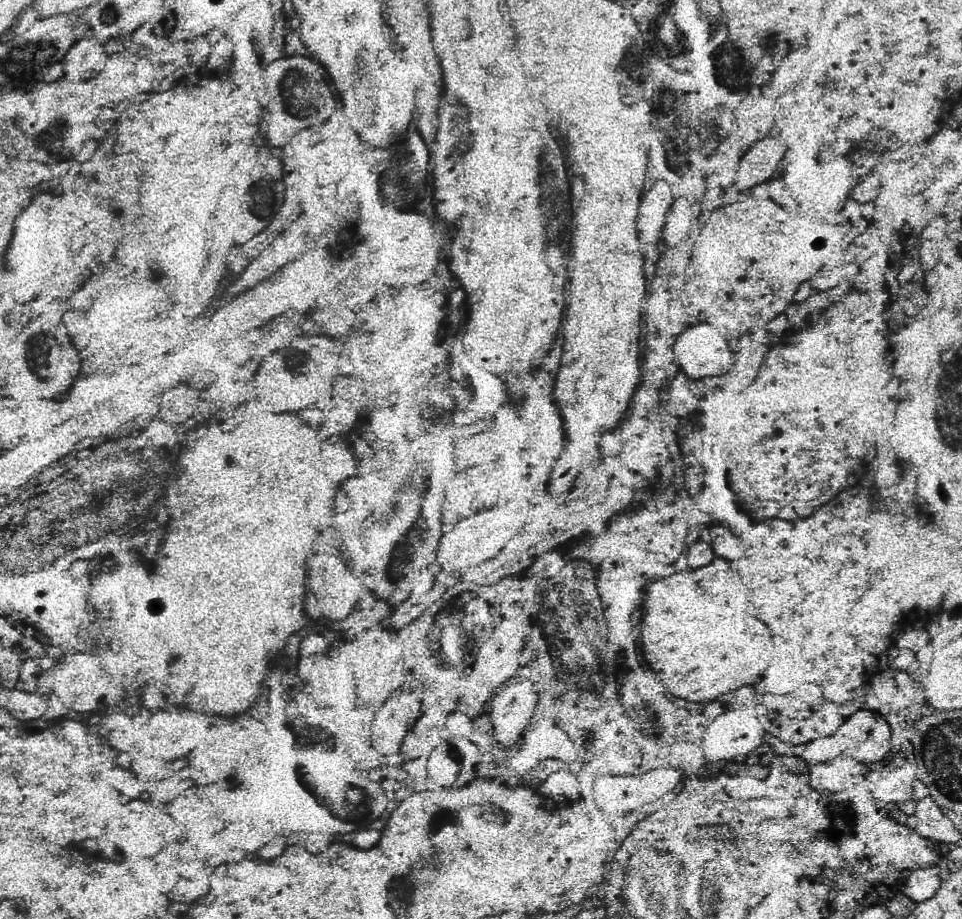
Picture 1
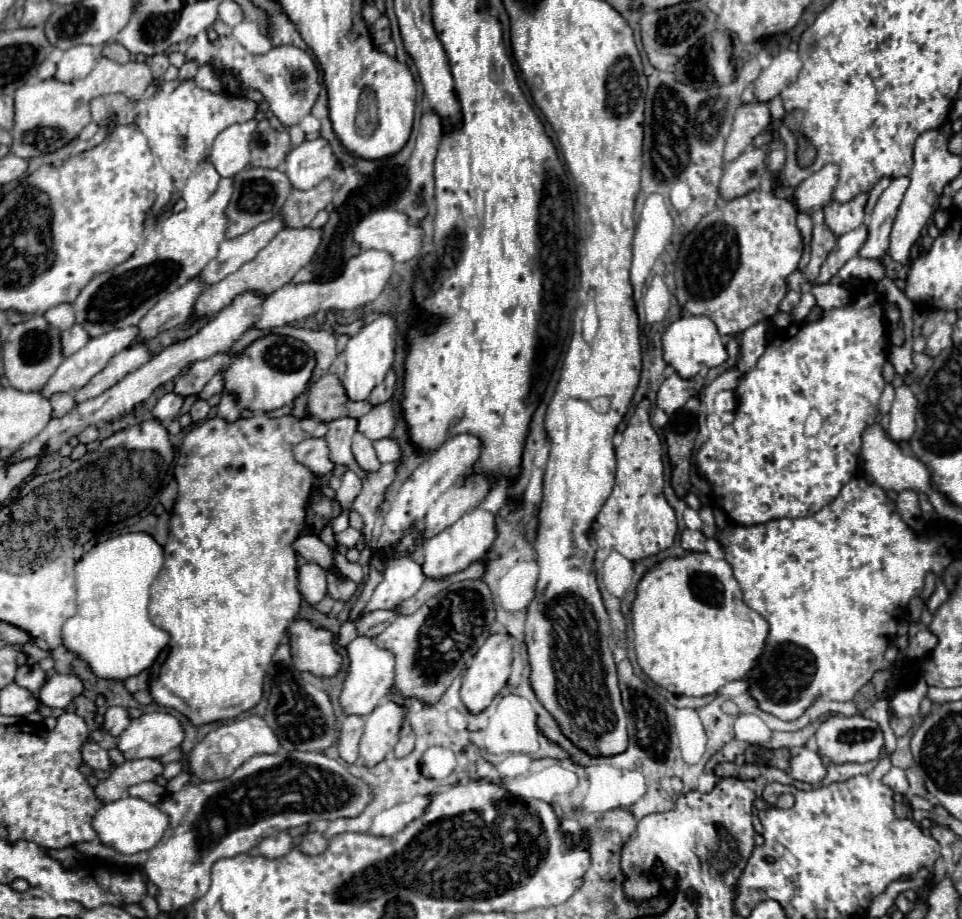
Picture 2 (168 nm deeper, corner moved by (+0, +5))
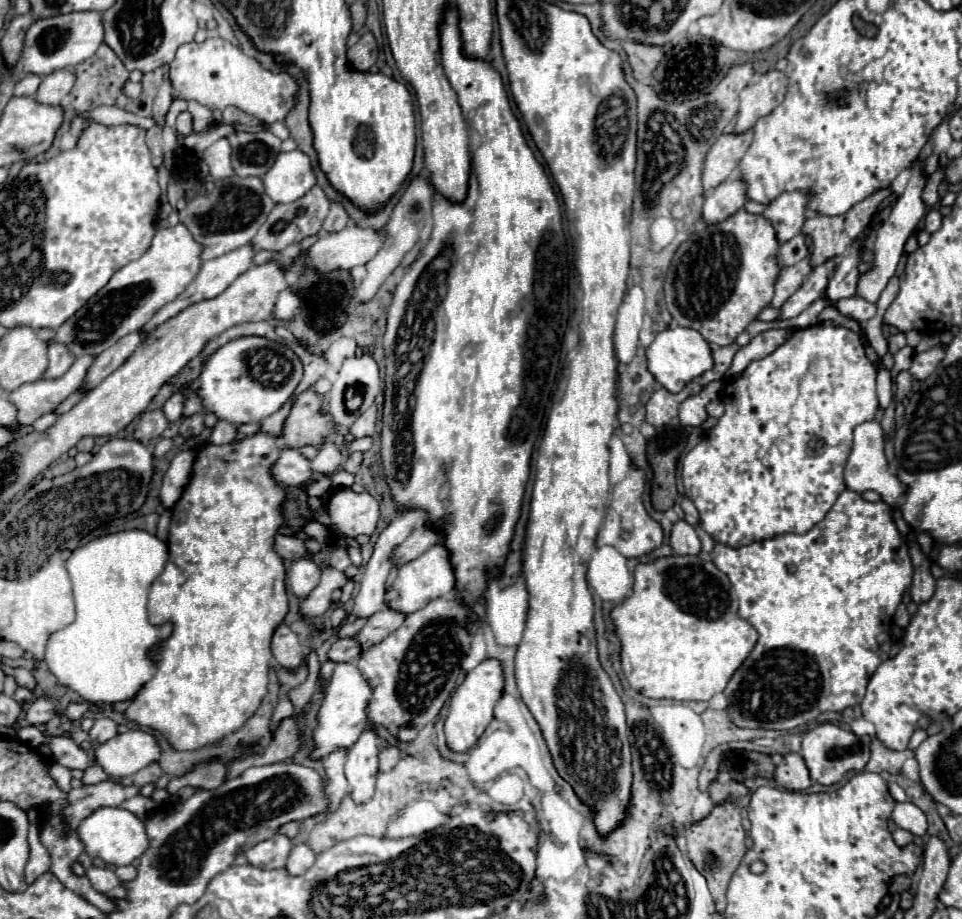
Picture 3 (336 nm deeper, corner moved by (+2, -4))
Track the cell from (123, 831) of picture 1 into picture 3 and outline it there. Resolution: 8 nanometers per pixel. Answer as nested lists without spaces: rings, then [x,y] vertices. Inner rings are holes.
[[[105,807],[105,809],[93,811],[89,817],[85,817],[85,821],[81,821],[81,825],[77,827],[77,835],[89,857],[101,857],[105,863],[115,867],[131,865],[131,861],[141,857],[149,847],[143,821],[135,817],[131,811],[119,809],[119,807],[117,809]]]

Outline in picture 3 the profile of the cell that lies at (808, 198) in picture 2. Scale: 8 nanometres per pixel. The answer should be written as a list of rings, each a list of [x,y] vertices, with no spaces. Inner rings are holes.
[[[793,191],[793,193],[781,193],[781,197],[773,199],[765,209],[765,219],[773,225],[777,233],[779,245],[793,239],[803,223],[805,223],[805,207],[807,207],[807,195]]]

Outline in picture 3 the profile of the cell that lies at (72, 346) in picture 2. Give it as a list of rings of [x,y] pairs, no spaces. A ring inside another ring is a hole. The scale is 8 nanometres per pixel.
[[[51,345],[49,347],[49,365],[45,369],[45,377],[43,379],[57,379],[63,377],[69,367],[73,365],[75,357],[67,351],[67,347],[63,345]]]

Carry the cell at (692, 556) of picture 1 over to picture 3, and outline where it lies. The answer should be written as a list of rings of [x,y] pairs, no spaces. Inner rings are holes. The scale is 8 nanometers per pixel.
[[[677,521],[673,523],[671,535],[669,535],[669,545],[677,555],[699,555],[701,543],[697,529],[689,525],[687,521]]]

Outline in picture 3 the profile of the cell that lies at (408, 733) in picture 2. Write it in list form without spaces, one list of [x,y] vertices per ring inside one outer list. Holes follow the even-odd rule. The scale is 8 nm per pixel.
[[[385,745],[379,753],[379,771],[393,769],[397,765],[397,761],[399,761],[399,749]]]

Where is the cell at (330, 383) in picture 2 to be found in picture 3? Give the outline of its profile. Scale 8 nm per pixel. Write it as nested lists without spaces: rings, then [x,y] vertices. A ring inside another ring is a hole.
[[[313,391],[297,395],[283,425],[281,439],[285,447],[319,445],[327,435],[335,433],[331,417],[321,415],[319,407],[321,407],[321,395]]]

